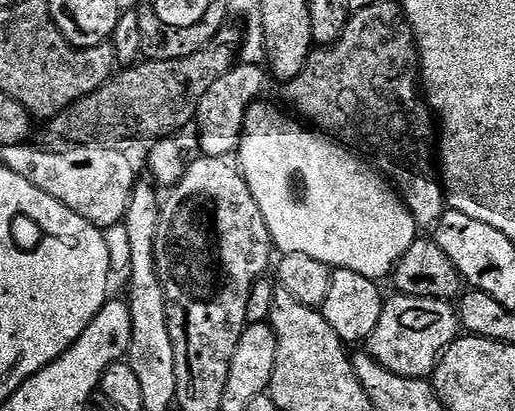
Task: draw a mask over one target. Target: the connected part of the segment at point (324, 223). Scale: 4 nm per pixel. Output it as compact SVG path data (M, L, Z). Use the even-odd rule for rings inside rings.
M267 100L253 103L245 116L237 151L239 169L249 184L249 192L253 192L253 200L257 200L257 208L261 208L261 216L265 216L274 249L283 254L313 256L313 260L321 260L328 268L352 270L372 280L380 280L386 274L388 277L415 243L417 227L411 209L370 161L292 118L270 106Z

